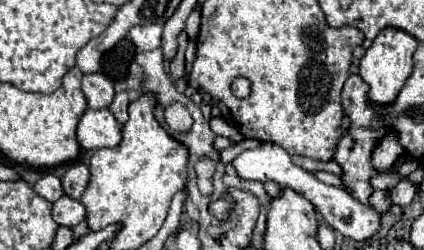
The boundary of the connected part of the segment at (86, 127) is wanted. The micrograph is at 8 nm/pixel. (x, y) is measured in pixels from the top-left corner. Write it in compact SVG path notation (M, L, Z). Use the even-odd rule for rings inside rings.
M87 109L77 125L77 141L83 149L117 147L121 141L121 125L109 109Z

